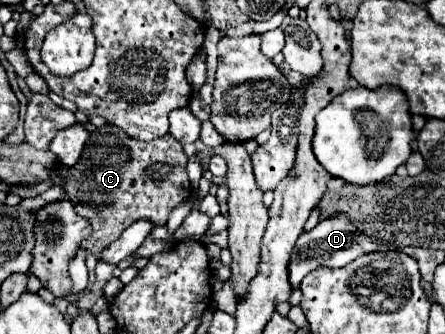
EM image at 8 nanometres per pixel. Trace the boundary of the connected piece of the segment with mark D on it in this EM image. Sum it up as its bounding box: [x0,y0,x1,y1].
[288,213,392,289]

